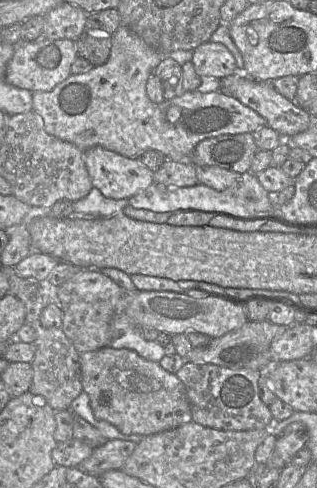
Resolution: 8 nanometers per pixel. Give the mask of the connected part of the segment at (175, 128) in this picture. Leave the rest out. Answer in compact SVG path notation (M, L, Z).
M120 26L110 37L111 51L105 64L95 66L86 73L70 75L52 90L32 92L32 111L39 117L48 134L69 142L82 151L101 146L122 156L136 158L146 150L154 150L169 160L190 161L194 148L204 139L221 135L253 133L267 125L266 120L253 109L220 91L184 92L159 104L152 102L146 93L146 83L166 57L124 26Z

